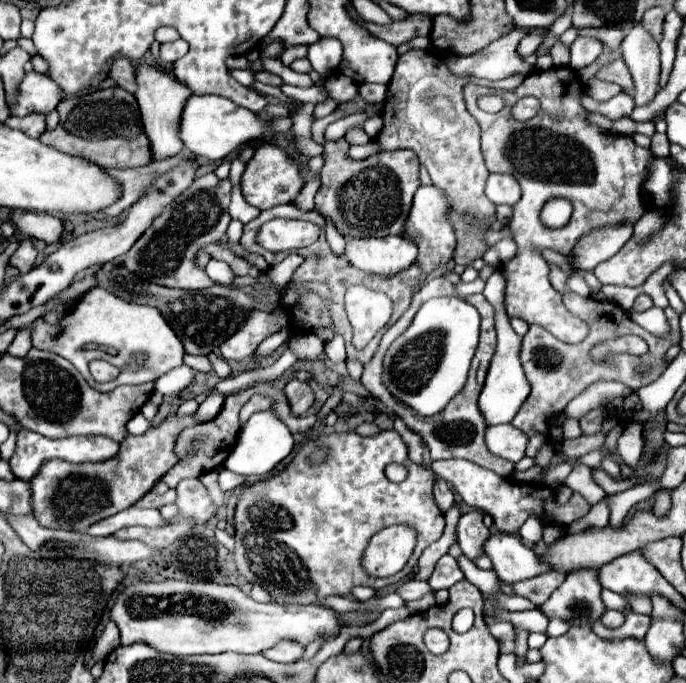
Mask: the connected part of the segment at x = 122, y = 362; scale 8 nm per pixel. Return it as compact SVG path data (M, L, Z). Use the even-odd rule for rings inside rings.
M98 286L88 290L82 296L82 300L78 300L56 324L50 324L44 318L38 318L34 322L34 328L30 330L30 334L32 334L34 346L38 350L48 350L48 352L54 352L54 354L70 360L78 368L78 372L86 378L86 382L98 392L110 392L120 384L152 382L156 378L164 376L166 372L170 372L172 368L182 366L184 364L182 358L186 354L182 340L178 338L178 334L172 330L172 326L166 322L166 318L160 314L158 308L126 302L126 300L122 300L122 298L114 296L112 292L98 288ZM84 344L116 346L118 354L116 356L86 354L86 350L82 350ZM134 354L148 354L148 368L144 366L140 370L128 370L128 362ZM96 358L118 366L122 370L118 374L118 378L114 378L112 382L106 382L106 384L96 382L88 372L90 360L96 360Z

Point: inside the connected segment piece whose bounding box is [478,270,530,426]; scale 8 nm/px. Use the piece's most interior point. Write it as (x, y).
(506, 387)

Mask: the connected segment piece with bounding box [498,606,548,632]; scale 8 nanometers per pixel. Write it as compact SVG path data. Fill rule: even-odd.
M498 606L498 616L510 620L514 626L520 626L528 632L546 632L548 618L540 610L526 610L526 612L508 612Z

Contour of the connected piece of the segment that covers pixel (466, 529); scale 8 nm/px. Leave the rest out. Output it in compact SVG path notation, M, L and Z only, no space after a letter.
M470 510L468 514L460 516L456 536L458 536L458 544L460 544L462 552L470 560L484 554L484 552L480 552L480 544L484 544L488 534L490 534L490 530L482 524L482 514L478 510Z

